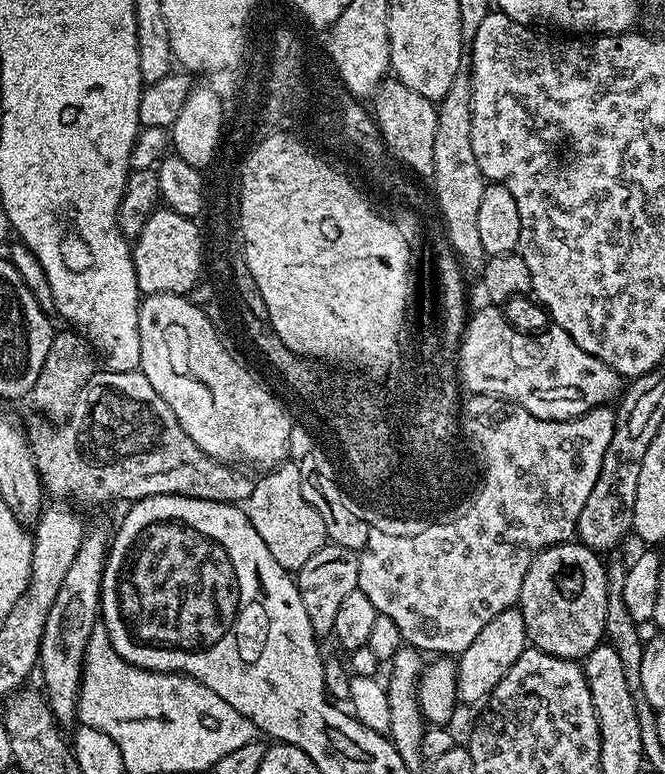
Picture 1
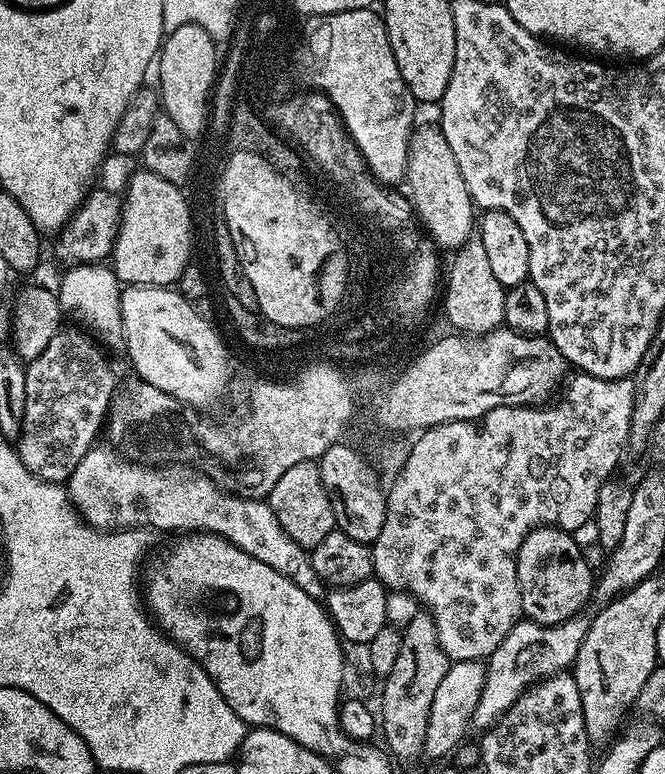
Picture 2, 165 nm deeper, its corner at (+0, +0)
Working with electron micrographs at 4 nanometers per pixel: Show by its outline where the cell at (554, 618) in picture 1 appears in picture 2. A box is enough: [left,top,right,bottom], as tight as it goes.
[516,526,594,624]

